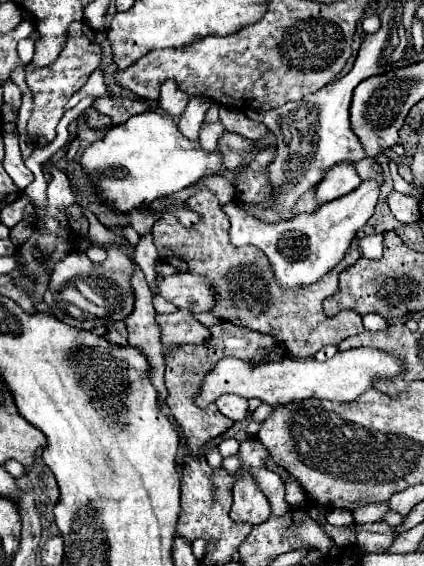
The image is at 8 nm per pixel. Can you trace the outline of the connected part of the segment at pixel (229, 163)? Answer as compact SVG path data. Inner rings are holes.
M224 131L222 137L218 139L218 149L224 153L224 165L226 165L226 169L236 169L236 167L242 165L242 161L246 159L246 155L252 153L254 141L242 137L242 135Z

